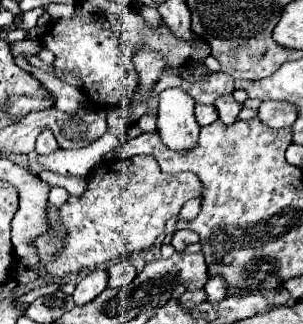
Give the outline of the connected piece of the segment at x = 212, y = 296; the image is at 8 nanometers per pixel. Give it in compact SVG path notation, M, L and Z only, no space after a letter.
M221 277L209 279L209 283L205 285L205 293L207 293L207 299L211 305L219 305L227 297L227 289L225 289L223 279Z

